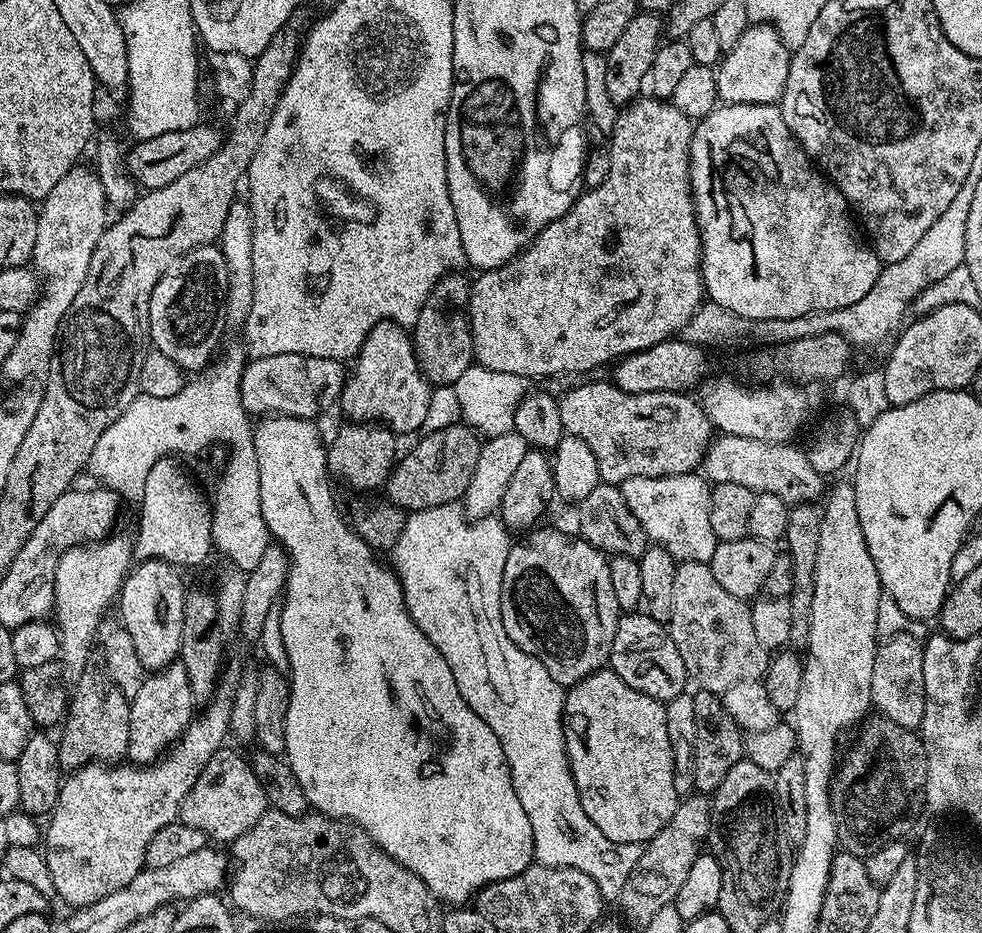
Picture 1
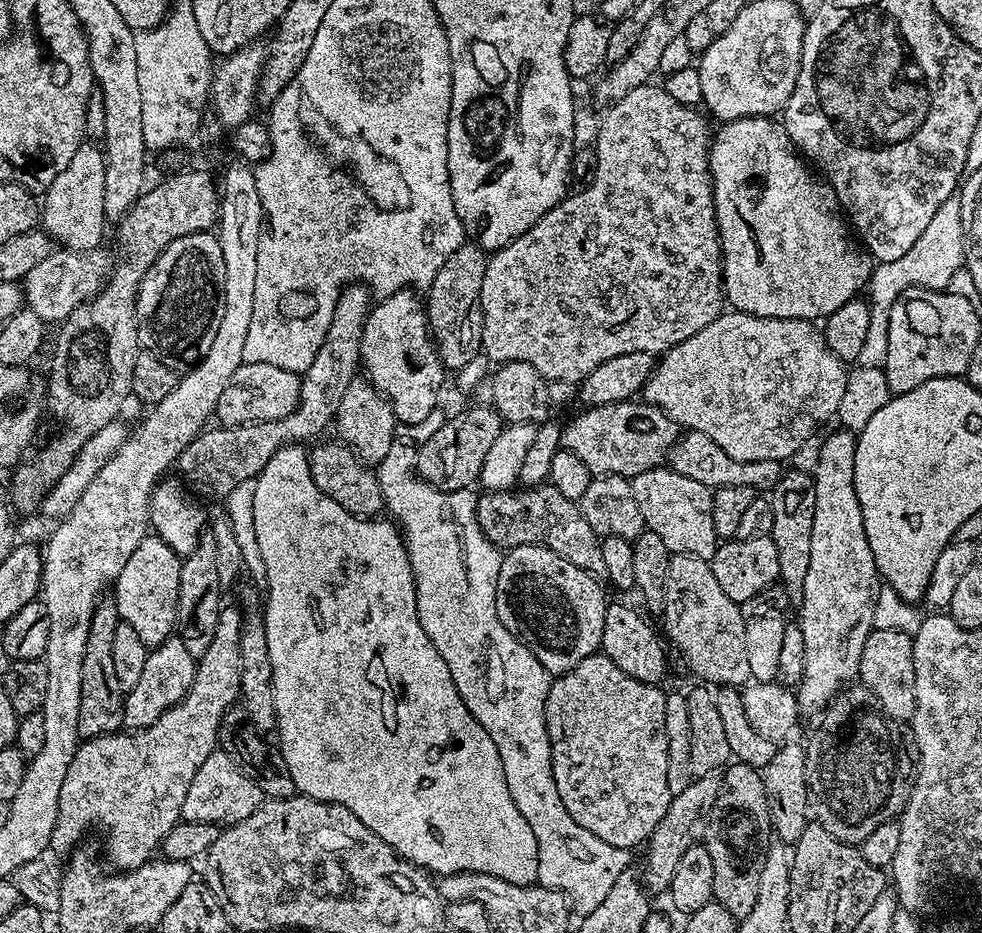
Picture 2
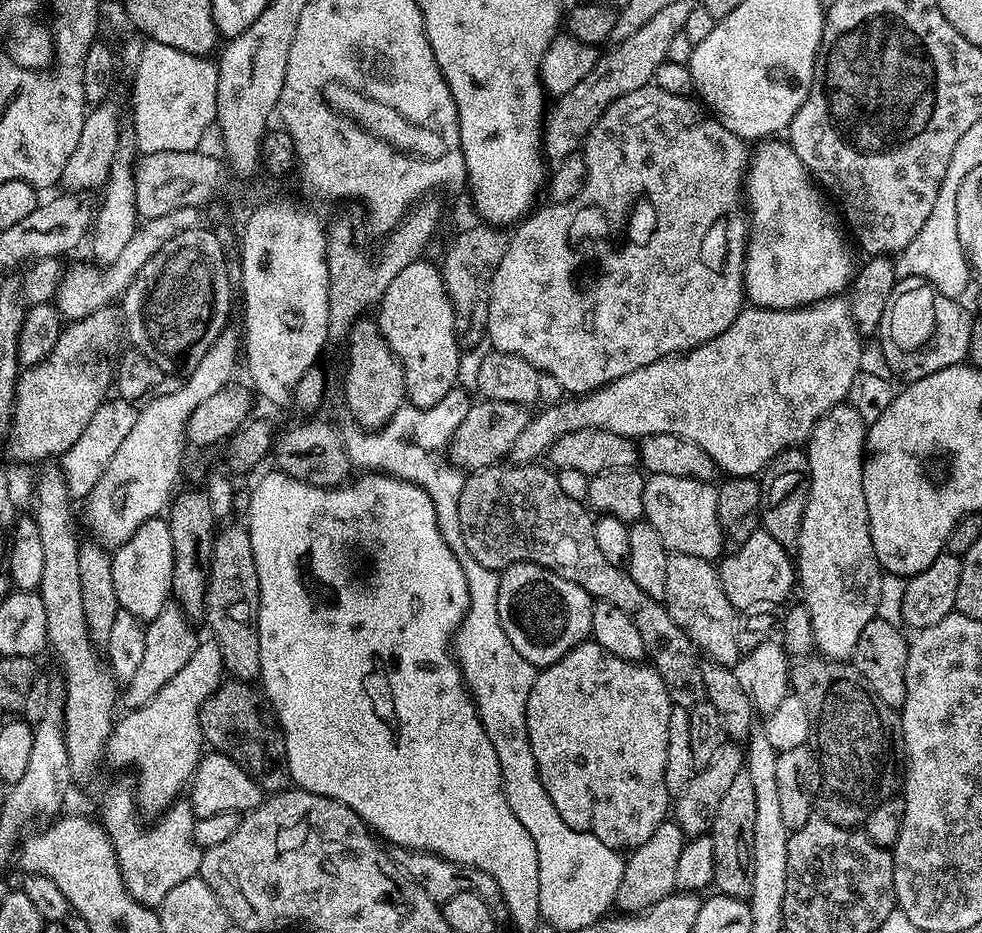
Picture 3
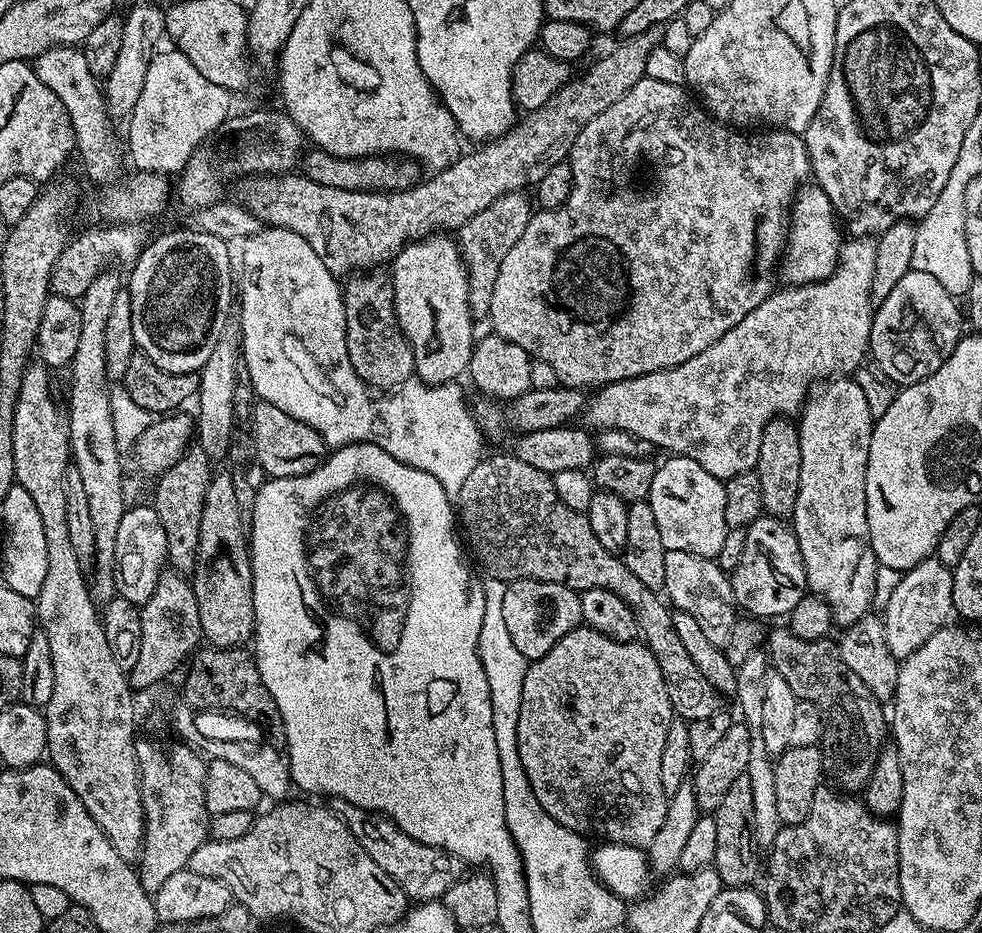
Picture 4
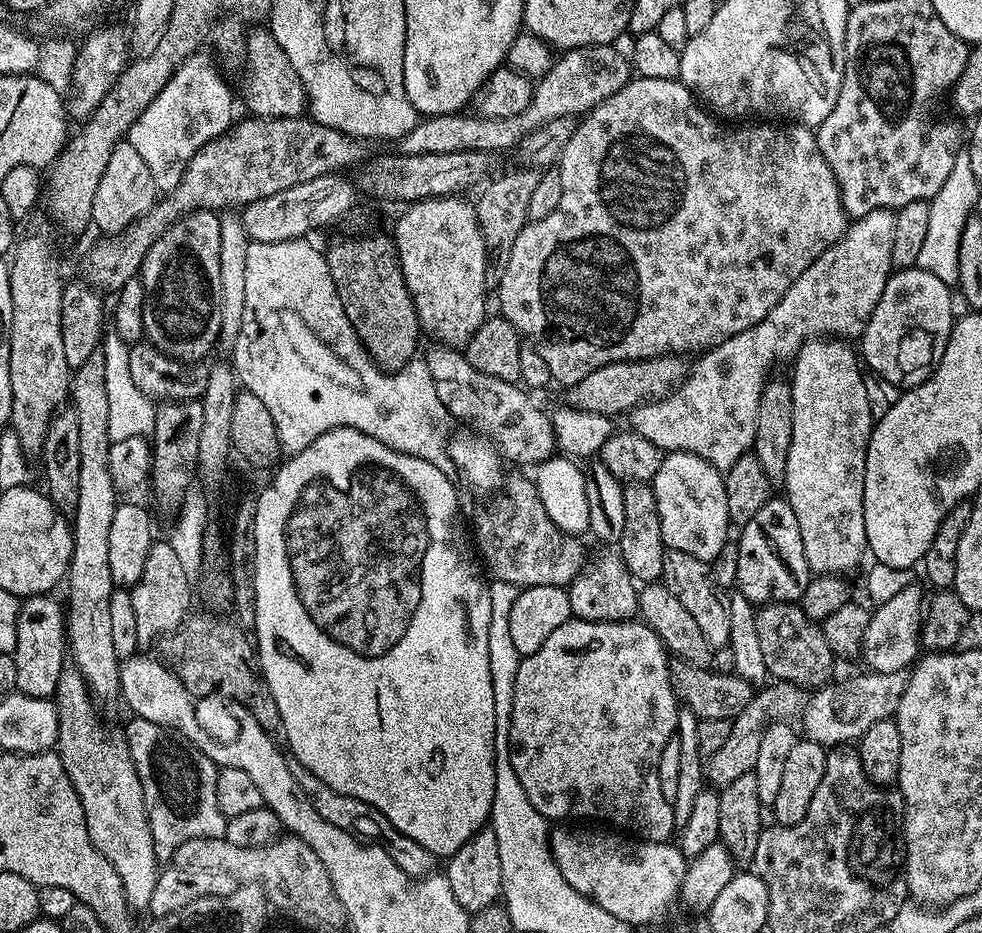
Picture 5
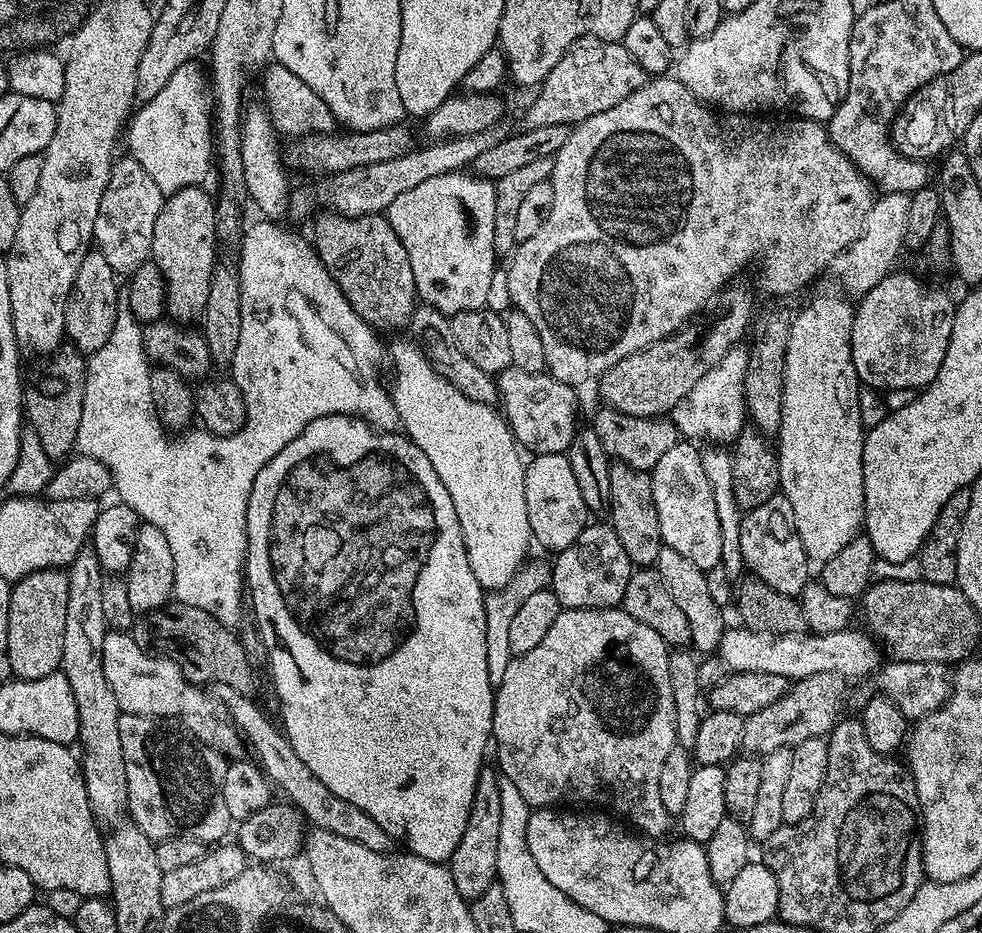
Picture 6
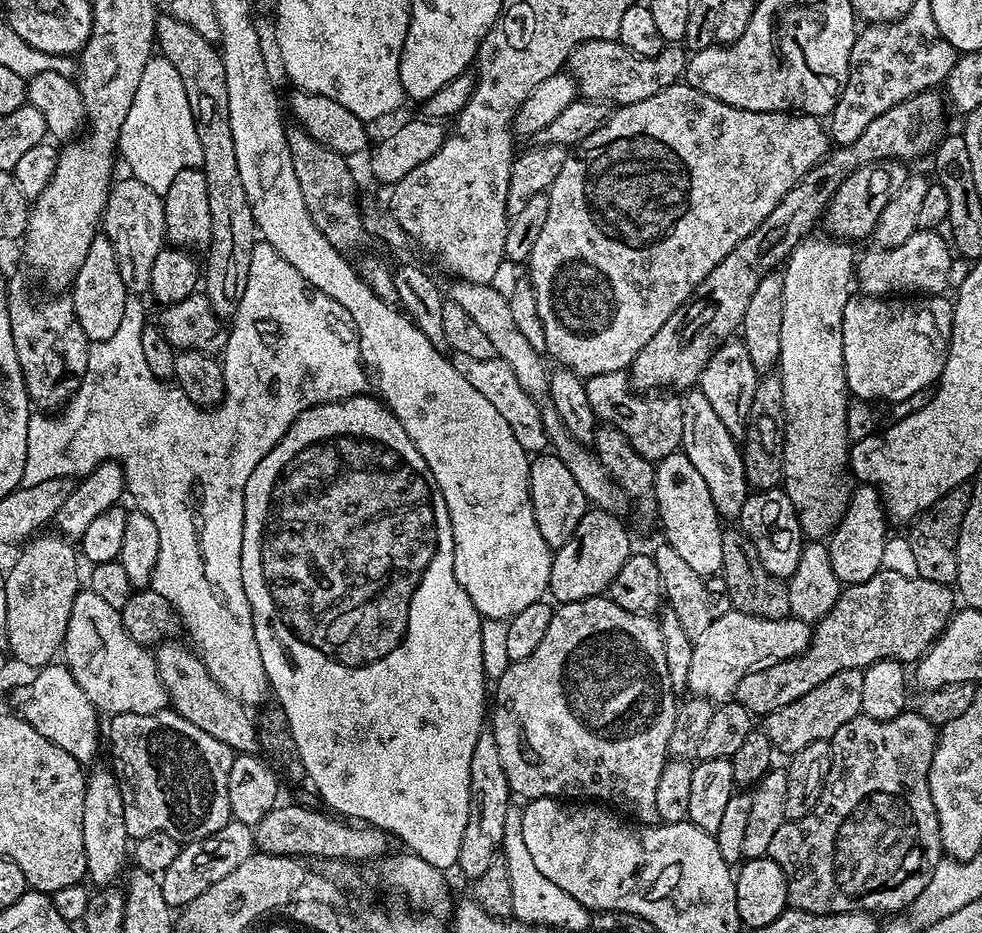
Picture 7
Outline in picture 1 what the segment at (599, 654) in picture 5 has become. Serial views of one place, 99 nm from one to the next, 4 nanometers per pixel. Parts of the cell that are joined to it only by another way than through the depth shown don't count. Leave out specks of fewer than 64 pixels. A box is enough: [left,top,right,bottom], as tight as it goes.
[564,670,681,846]

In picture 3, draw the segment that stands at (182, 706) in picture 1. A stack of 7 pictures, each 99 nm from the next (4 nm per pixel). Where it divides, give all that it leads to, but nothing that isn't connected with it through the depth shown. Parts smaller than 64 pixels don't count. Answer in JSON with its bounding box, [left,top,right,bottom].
[122,602,198,709]

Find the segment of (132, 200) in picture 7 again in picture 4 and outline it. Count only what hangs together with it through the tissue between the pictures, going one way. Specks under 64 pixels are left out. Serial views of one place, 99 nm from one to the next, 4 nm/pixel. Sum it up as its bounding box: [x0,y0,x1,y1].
[34,46,122,186]

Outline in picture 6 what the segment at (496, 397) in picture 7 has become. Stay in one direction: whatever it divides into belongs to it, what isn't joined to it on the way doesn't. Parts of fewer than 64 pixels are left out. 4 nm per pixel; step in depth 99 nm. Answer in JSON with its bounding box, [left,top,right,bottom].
[495,367,578,456]

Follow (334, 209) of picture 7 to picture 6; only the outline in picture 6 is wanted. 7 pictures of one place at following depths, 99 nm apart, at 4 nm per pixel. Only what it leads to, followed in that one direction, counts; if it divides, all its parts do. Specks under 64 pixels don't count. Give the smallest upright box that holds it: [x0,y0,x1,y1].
[311,210,418,329]

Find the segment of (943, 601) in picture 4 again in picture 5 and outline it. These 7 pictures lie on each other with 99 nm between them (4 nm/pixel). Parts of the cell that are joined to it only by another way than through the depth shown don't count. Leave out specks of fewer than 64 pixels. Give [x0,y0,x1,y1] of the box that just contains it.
[860,582,926,674]

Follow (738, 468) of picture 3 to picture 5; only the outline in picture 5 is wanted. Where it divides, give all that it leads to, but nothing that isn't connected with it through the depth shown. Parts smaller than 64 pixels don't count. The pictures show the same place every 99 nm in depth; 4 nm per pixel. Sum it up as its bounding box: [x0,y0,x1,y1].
[630,208,895,470]

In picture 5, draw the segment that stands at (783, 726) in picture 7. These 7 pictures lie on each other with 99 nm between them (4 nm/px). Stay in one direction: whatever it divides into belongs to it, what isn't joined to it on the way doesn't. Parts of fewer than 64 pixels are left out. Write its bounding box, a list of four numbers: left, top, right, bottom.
[707,680,806,789]

